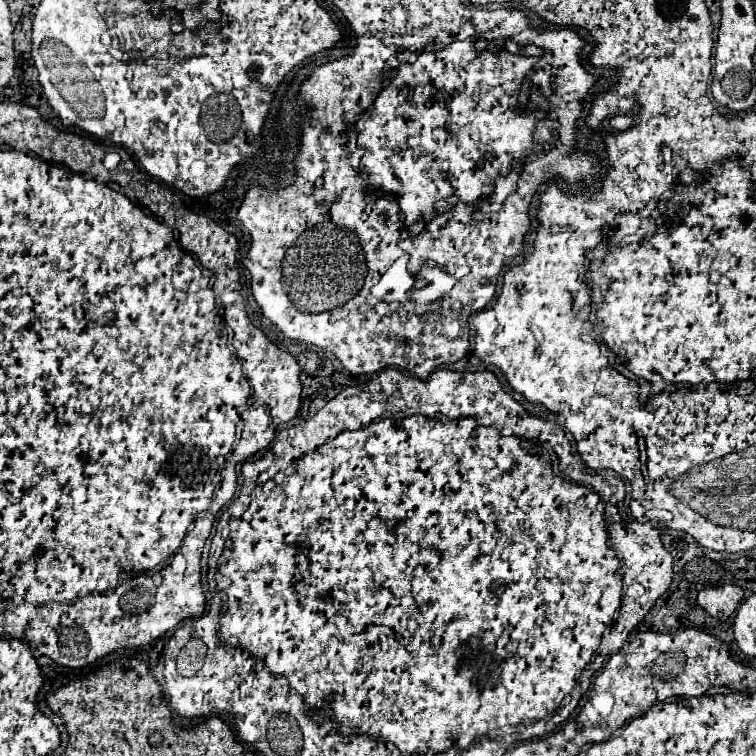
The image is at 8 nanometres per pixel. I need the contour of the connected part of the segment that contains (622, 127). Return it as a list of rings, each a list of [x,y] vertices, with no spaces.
[[[614,115],[614,117],[610,117],[610,125],[616,131],[626,131],[634,125],[634,117],[632,115]]]

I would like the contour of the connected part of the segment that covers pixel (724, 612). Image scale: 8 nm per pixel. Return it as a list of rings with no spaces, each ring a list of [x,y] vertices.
[[[738,585],[708,587],[698,593],[698,605],[712,617],[726,621],[740,605],[744,593]]]

